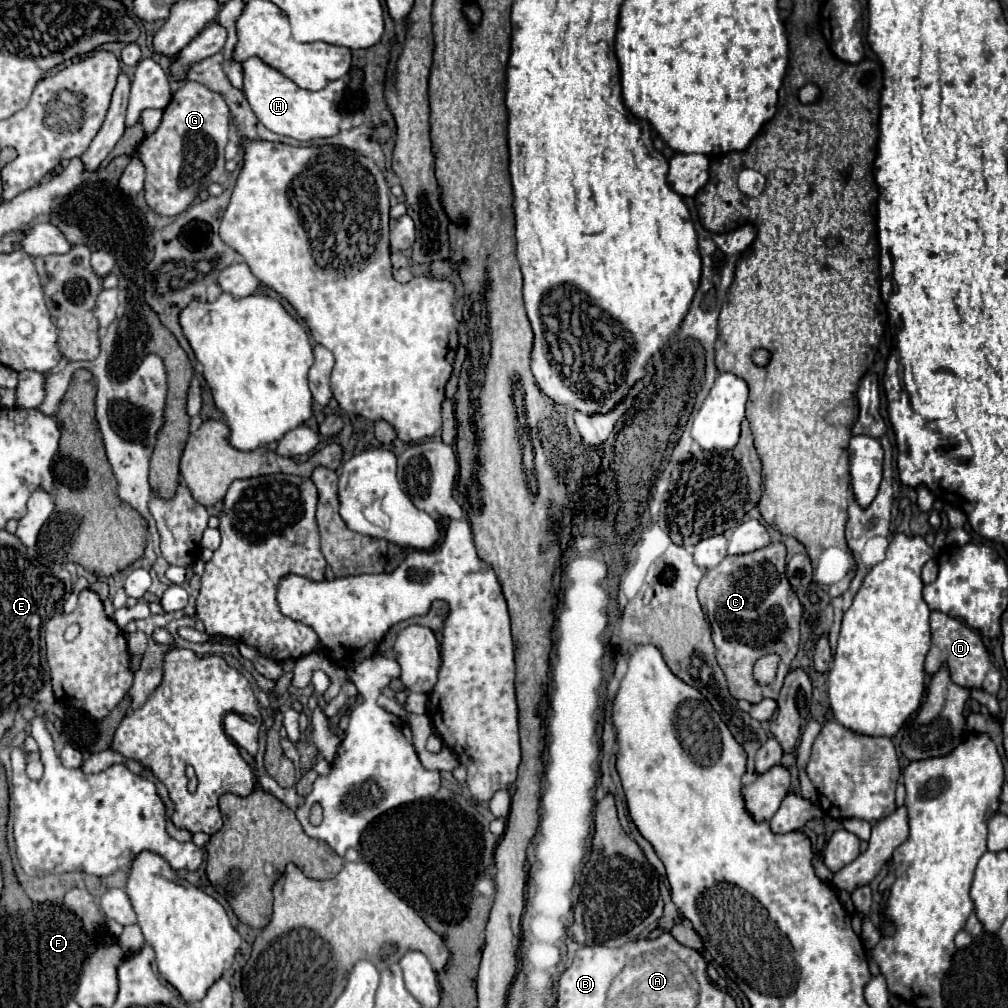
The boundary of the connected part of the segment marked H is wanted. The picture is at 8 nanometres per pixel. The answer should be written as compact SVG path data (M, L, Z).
M248 58L242 64L242 72L244 72L244 96L250 102L258 120L268 130L282 136L292 136L302 142L336 136L340 132L342 114L338 110L338 104L346 92L346 80L334 80L318 92L302 90L278 70L266 66L260 58Z

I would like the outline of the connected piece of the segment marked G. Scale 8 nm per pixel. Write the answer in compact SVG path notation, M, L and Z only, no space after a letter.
M188 80L172 94L160 128L138 146L146 166L146 202L154 212L176 216L192 204L202 184L226 182L224 148L228 144L230 122L230 108L224 98L198 82Z

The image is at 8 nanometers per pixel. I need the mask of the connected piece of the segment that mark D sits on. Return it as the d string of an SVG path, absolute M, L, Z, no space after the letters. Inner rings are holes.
M938 611L930 615L931 646L924 670L926 674L936 674L942 664L948 666L950 678L954 684L964 688L984 688L984 690L998 690L1000 688L1000 672L990 662L988 651L978 632L968 628L966 624Z

